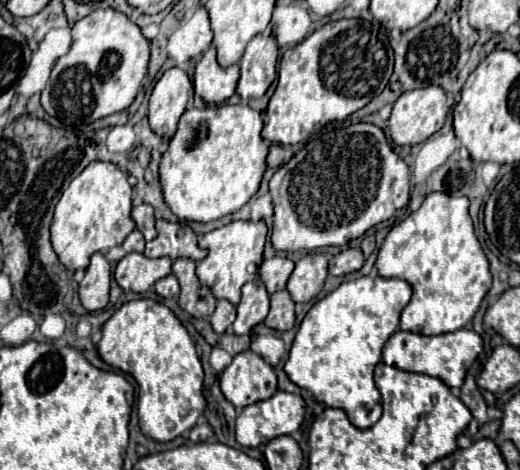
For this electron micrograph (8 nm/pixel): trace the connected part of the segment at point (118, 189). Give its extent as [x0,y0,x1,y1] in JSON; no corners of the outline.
[51,162,135,270]

